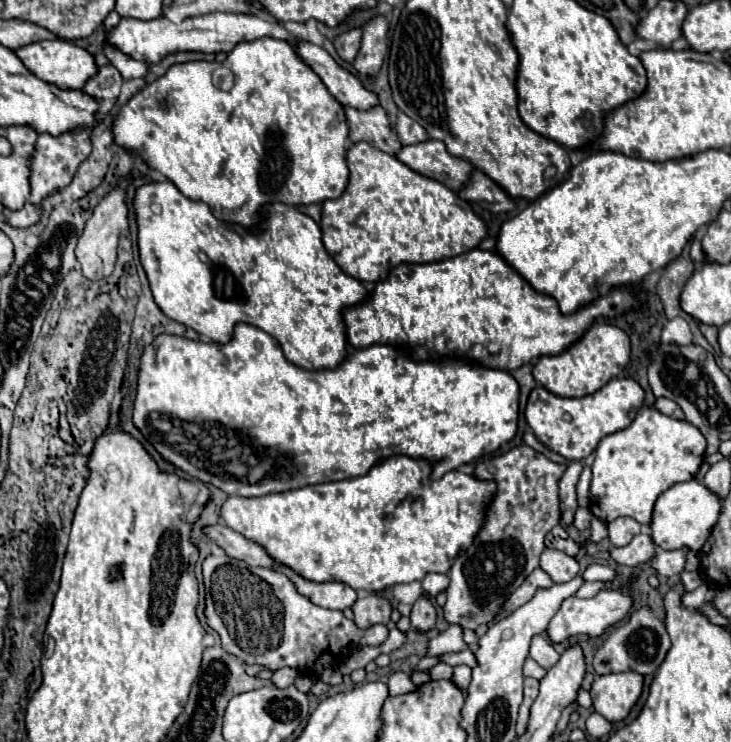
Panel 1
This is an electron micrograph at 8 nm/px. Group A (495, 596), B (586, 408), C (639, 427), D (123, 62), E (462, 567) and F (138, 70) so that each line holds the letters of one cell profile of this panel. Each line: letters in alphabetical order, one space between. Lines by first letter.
A E
B
C
D F

